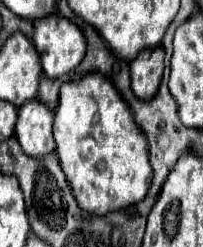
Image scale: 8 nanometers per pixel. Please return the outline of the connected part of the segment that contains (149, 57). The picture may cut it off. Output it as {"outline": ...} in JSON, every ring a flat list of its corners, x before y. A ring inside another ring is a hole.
{"outline":[[162,47,144,49,130,63,130,79,132,91,138,99,150,99,158,91,160,79,164,71,164,53]]}

